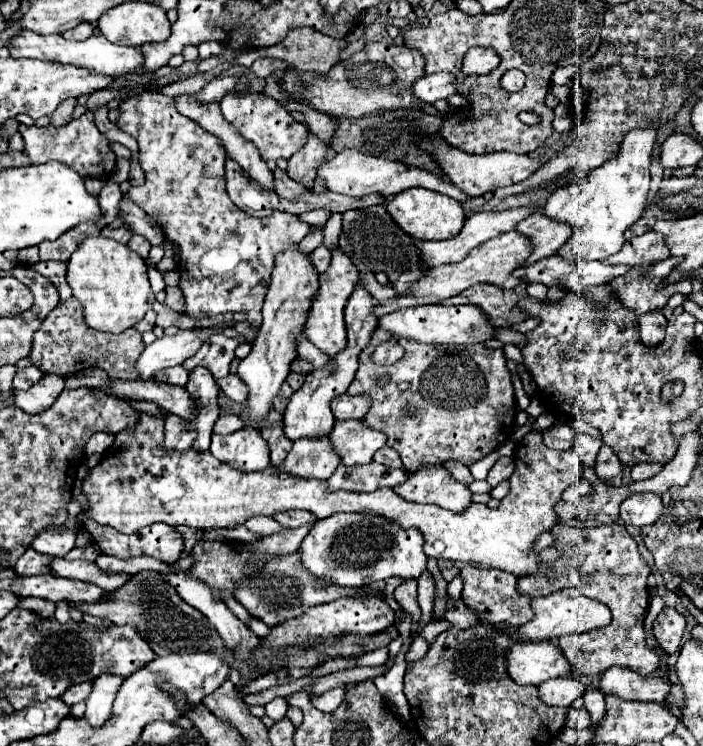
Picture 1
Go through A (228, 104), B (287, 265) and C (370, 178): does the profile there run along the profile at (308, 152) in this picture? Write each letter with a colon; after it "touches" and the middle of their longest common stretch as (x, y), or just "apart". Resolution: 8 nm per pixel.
A: touches (299, 149)
B: apart
C: touches (317, 167)

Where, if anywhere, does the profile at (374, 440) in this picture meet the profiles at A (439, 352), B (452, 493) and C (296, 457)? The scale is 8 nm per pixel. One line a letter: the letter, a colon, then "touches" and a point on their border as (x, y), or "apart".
A: touches (376, 429)
B: apart
C: touches (334, 448)

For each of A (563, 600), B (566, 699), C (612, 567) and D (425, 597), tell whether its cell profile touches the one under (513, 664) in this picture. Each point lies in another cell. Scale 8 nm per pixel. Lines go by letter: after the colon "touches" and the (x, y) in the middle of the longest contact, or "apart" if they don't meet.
A: touches (537, 641)
B: touches (554, 678)
C: touches (564, 655)
D: apart

